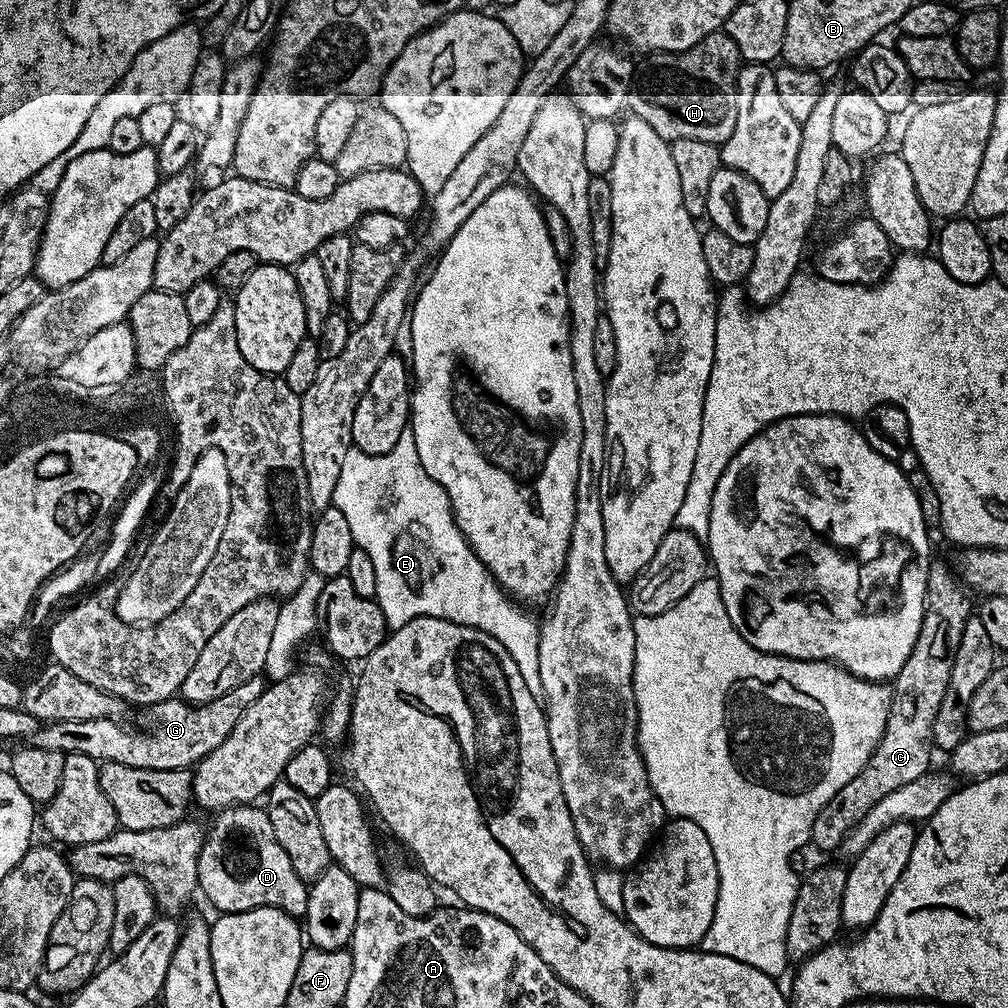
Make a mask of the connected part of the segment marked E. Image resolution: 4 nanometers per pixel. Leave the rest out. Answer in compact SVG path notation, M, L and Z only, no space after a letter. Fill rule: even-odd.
M410 426L402 430L393 450L386 455L368 455L354 446L347 450L331 507L342 510L350 530L392 528L392 548L388 546L386 554L378 554L375 596L389 629L429 616L482 630L506 646L518 665L518 674L526 682L526 690L543 701L542 678L538 674L537 617L523 612L523 607L510 599L468 545L452 514L450 498L421 464Z

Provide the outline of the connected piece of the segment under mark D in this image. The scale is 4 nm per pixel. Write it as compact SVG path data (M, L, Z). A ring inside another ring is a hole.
M237 804L215 813L216 821L207 829L204 845L198 858L198 888L217 909L217 913L245 912L255 908L277 908L286 914L303 918L308 905L309 885L298 874L294 874L294 866L290 866L290 858L286 858L286 850L278 846L278 838L274 838L274 826L270 826L270 818L263 807L252 804Z

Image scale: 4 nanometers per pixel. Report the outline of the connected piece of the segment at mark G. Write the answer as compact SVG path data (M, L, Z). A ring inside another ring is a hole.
M258 675L242 682L242 686L234 686L234 690L222 694L222 698L214 698L214 702L193 706L180 698L164 700L161 704L154 704L143 709L144 725L141 728L131 728L130 725L124 724L125 722L110 718L86 718L82 722L53 720L45 723L31 736L30 744L31 747L42 750L58 750L63 752L65 756L86 754L86 758L94 758L98 762L105 764L118 762L122 766L141 768L142 770L191 769L199 764L205 756L210 755L215 748L222 746L222 742L226 742L230 730L234 730L234 726L238 726L238 718L242 718L242 714L246 714L246 710L250 710L250 706L254 706L254 702L258 702L258 698L262 698L265 687L265 677Z

